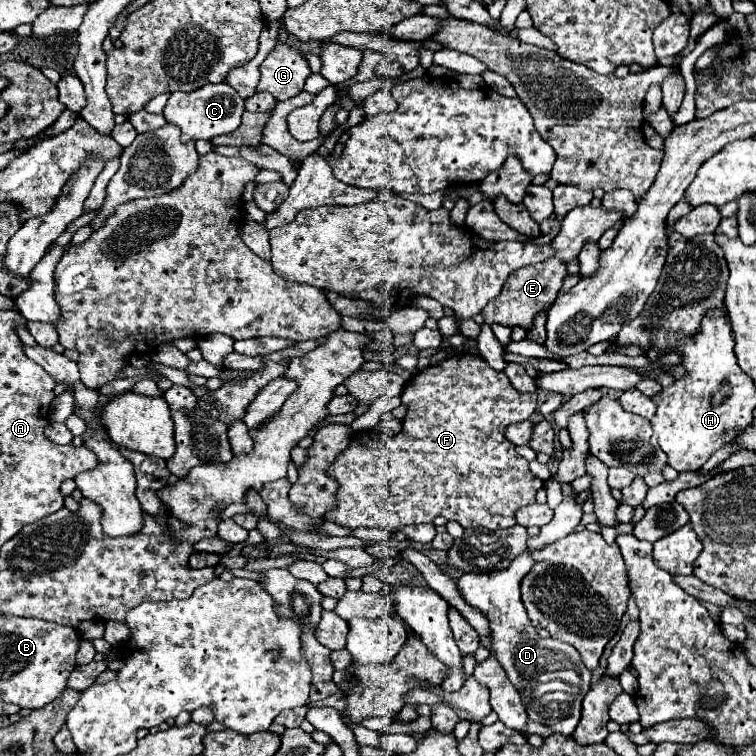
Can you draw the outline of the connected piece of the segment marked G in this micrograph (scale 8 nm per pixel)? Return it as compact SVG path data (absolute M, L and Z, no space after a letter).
M278 44L268 56L266 60L260 64L260 84L258 90L266 90L270 92L276 100L288 100L292 96L296 96L298 92L302 92L304 88L304 80L312 74L312 70L308 68L308 62L302 58L302 54L296 48L290 48L286 44Z

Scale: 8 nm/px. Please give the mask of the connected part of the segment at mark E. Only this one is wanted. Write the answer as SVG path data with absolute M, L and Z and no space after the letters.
M546 260L546 262L532 264L532 266L512 272L510 278L506 280L502 292L494 300L490 300L490 304L486 304L486 308L482 310L484 322L486 324L502 324L502 326L510 326L510 328L522 326L528 330L532 326L534 314L552 306L558 290L562 288L564 276L566 276L566 264L562 264L560 260Z

